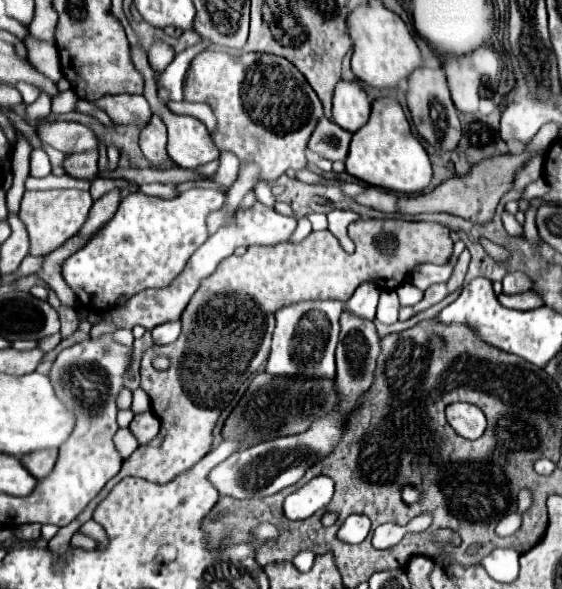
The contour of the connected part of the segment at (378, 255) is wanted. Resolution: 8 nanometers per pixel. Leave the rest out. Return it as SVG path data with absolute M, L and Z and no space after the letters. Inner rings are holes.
M357 220L349 226L349 238L355 244L355 252L347 254L339 240L329 232L311 232L305 242L291 244L273 244L273 246L249 246L243 256L229 256L225 258L217 270L201 282L199 290L187 304L181 316L181 334L173 344L167 346L153 346L143 354L141 360L141 388L147 392L151 398L151 410L153 414L161 420L161 432L157 438L147 444L139 446L129 460L123 462L119 474L111 478L101 494L89 502L85 512L77 516L71 524L59 528L57 536L49 540L47 548L49 552L57 554L57 564L63 566L69 558L71 550L71 536L93 516L95 506L111 492L115 484L119 484L127 476L139 476L155 484L165 484L171 482L177 474L193 468L211 448L213 436L211 430L219 418L219 412L231 402L243 380L247 380L249 374L255 374L257 370L263 368L263 364L269 358L269 348L271 348L271 334L275 329L275 312L283 306L301 302L301 300L341 300L347 302L355 288L363 282L377 282L385 290L395 290L409 270L415 264L421 262L431 262L431 264L447 264L451 254L453 254L453 242L449 238L449 228L443 224L435 222L407 222L407 220ZM157 356L167 356L171 360L171 366L167 370L155 370L153 368L153 358Z

